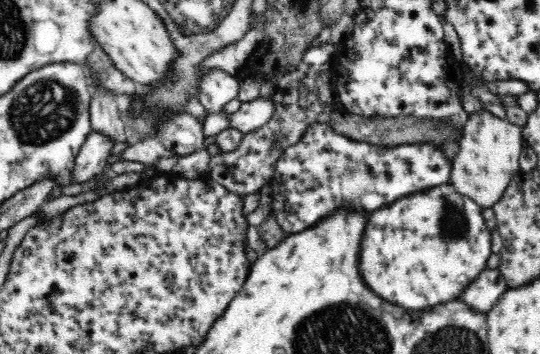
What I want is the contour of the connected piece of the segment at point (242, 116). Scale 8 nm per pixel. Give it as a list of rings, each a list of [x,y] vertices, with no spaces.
[[[270,96],[261,97],[251,101],[243,102],[237,111],[230,115],[229,121],[231,128],[238,129],[244,134],[251,133],[259,127],[263,127],[275,111],[275,102]]]

